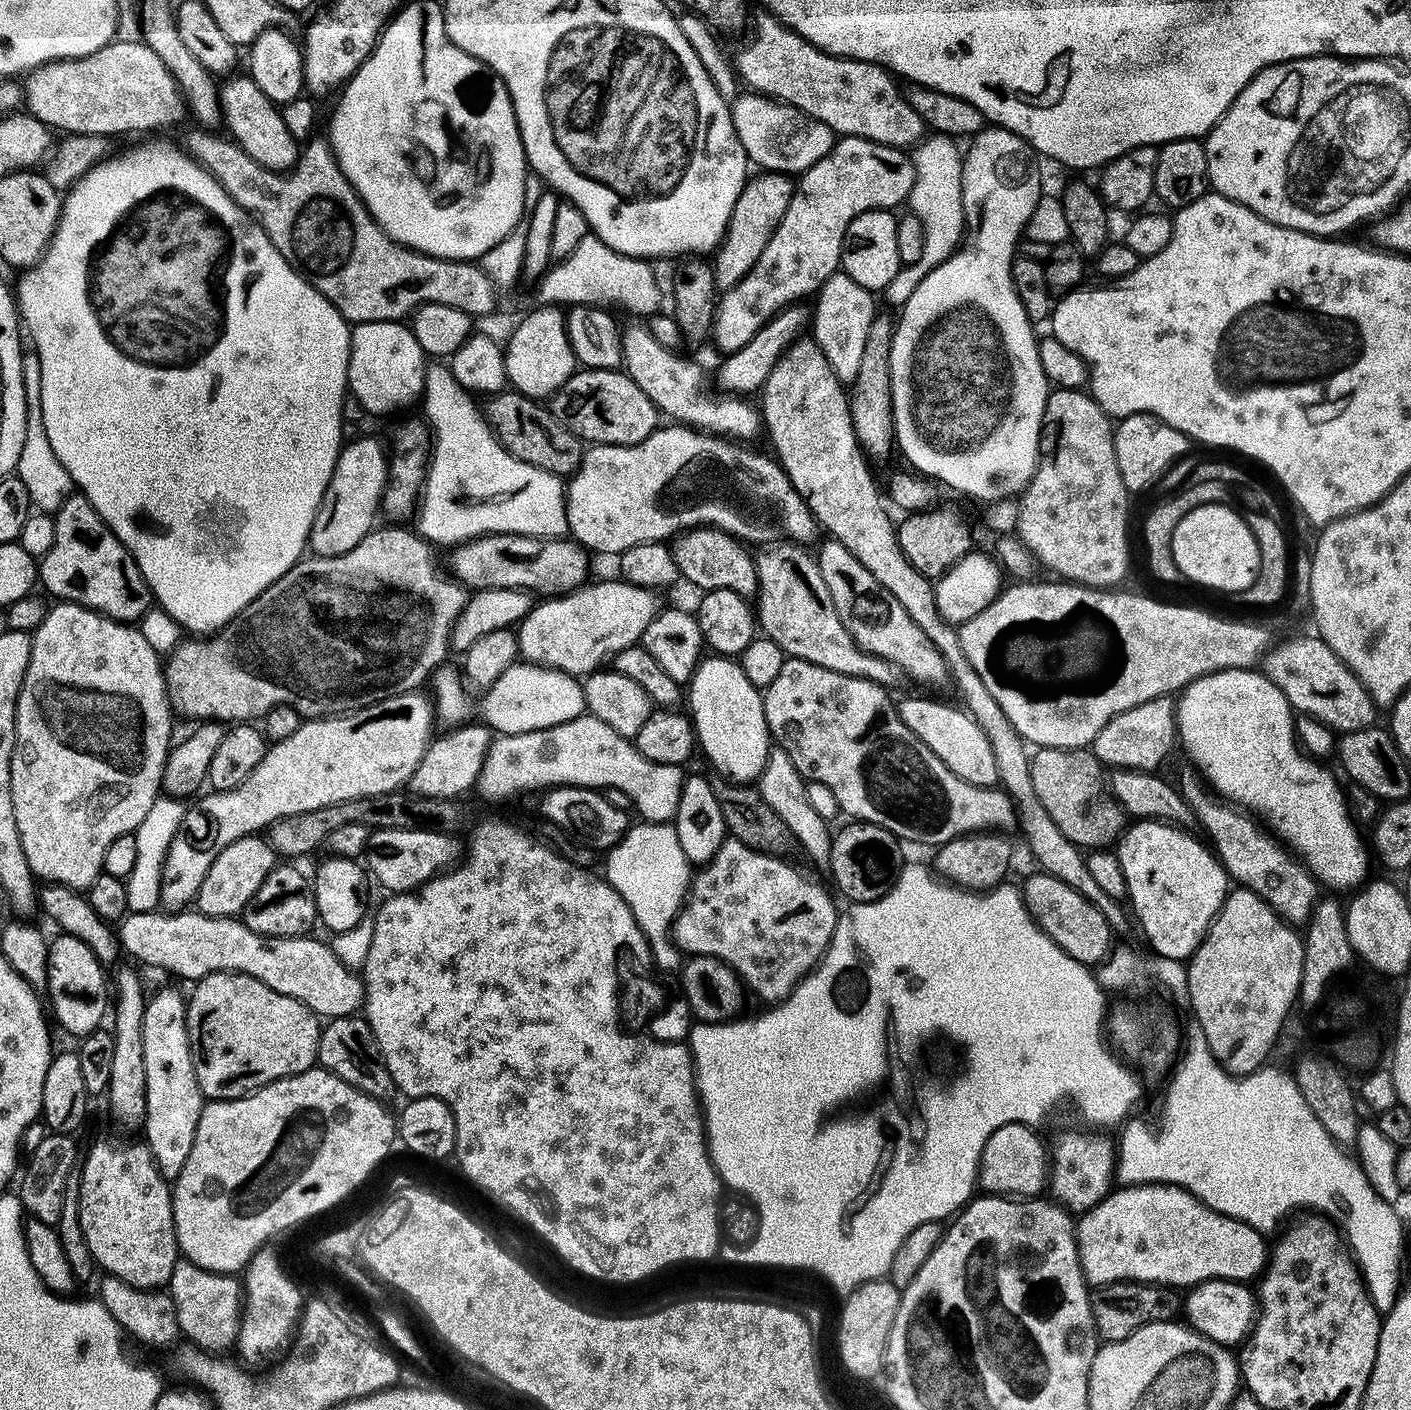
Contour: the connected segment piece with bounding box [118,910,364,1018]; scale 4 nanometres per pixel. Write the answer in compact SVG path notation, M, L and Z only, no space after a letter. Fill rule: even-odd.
M195 910L128 912L118 924L121 949L152 968L165 968L189 982L201 980L206 974L215 972L245 972L250 978L258 978L258 982L270 986L270 990L278 990L278 994L286 994L286 998L302 1002L321 1018L357 1015L364 1007L363 979L339 960L331 943L323 944L314 937L312 934L290 938L254 934L254 930L250 930L243 919L230 916L214 918Z

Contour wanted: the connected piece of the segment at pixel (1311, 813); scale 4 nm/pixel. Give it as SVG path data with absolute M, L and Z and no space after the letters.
M1231 668L1225 672L1212 672L1208 676L1203 676L1189 684L1187 688L1179 693L1176 700L1176 731L1178 733L1179 743L1184 744L1188 751L1188 756L1192 759L1191 767L1206 781L1207 787L1215 792L1217 797L1231 802L1249 813L1255 814L1299 859L1311 875L1315 876L1321 885L1329 884L1332 888L1352 888L1356 890L1365 883L1368 872L1369 849L1366 847L1366 840L1360 837L1361 829L1357 821L1353 820L1352 813L1348 811L1348 801L1346 799L1345 789L1340 788L1336 781L1334 773L1328 769L1321 761L1312 759L1307 755L1303 748L1296 743L1296 722L1290 713L1290 705L1287 700L1283 699L1278 690L1278 686L1266 682L1263 673L1258 670L1249 670L1246 668Z

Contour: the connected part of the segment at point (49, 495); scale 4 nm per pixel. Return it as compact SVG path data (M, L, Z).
M34 350L25 351L22 355L22 386L26 398L26 438L22 442L22 454L18 454L14 474L25 483L33 509L44 514L55 514L63 506L64 499L73 495L74 485L66 466L58 462L58 454L54 454L50 447L46 422L42 422L42 362Z

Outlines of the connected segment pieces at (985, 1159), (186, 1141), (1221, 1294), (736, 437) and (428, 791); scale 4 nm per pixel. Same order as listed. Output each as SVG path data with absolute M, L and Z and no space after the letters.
M1007 1124L986 1142L980 1155L978 1188L981 1193L1009 1198L1036 1198L1050 1184L1050 1148L1035 1127L1026 1124Z
M160 992L144 1006L142 1054L146 1058L146 1114L142 1125L143 1139L164 1179L174 1182L186 1166L190 1146L194 1146L194 1130L202 1114L206 1097L200 1093L196 1071L192 1065L192 1047L188 1041L186 1000L182 995Z
M1207 1280L1204 1284L1197 1284L1183 1297L1183 1319L1195 1332L1201 1332L1206 1338L1218 1342L1224 1348L1235 1349L1247 1341L1248 1337L1252 1335L1252 1329L1256 1327L1258 1296L1253 1289L1251 1292L1248 1288L1251 1287L1247 1283L1238 1280Z
M625 323L620 334L622 368L636 383L638 390L642 390L646 398L654 401L665 417L673 416L671 419L677 424L721 438L731 438L736 442L752 442L748 440L762 436L762 412L757 405L755 408L754 405L747 404L747 399L735 394L717 394L710 387L709 377L708 380L704 377L702 365L695 364L684 356L676 356L680 354L671 348L658 346L647 323L634 323L638 324Z
M465 722L453 727L445 736L437 735L422 754L422 762L418 762L418 770L414 770L410 781L411 791L426 798L463 797L463 792L472 792L476 787L476 779L480 777L482 766L486 762L488 747L492 744L494 733L483 723Z

